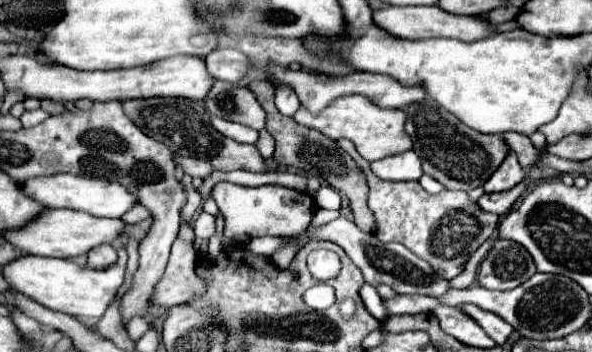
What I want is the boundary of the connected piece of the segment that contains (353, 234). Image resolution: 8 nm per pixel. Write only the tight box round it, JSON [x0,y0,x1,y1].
[272,217,448,297]

